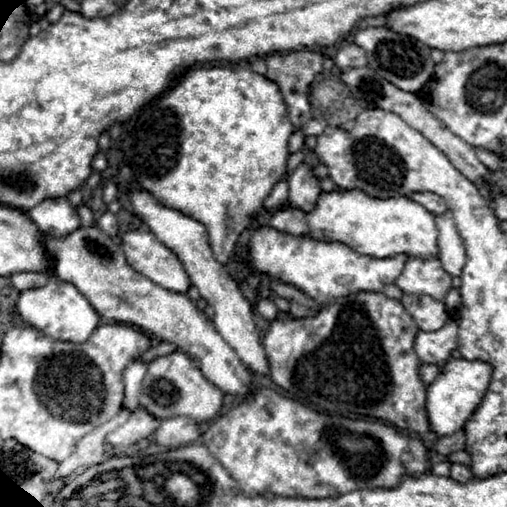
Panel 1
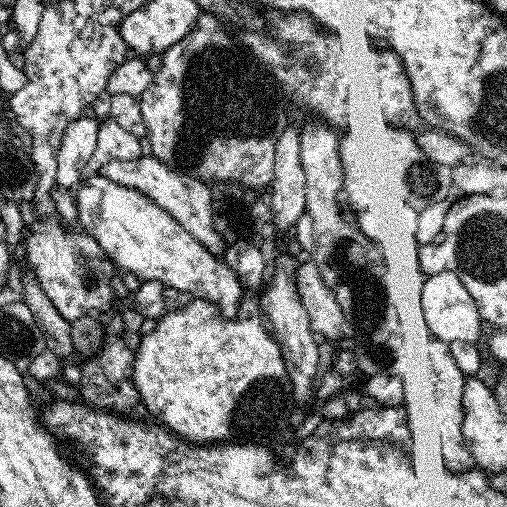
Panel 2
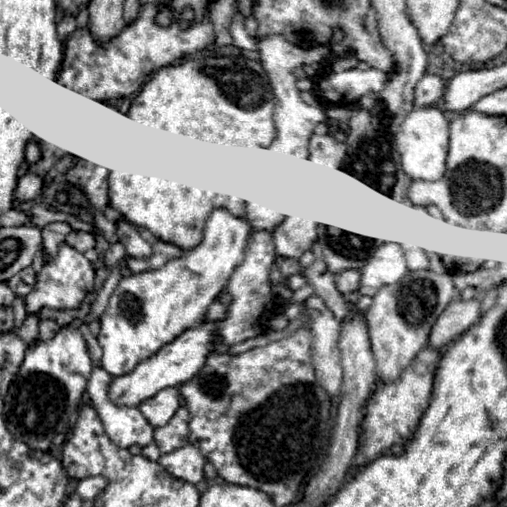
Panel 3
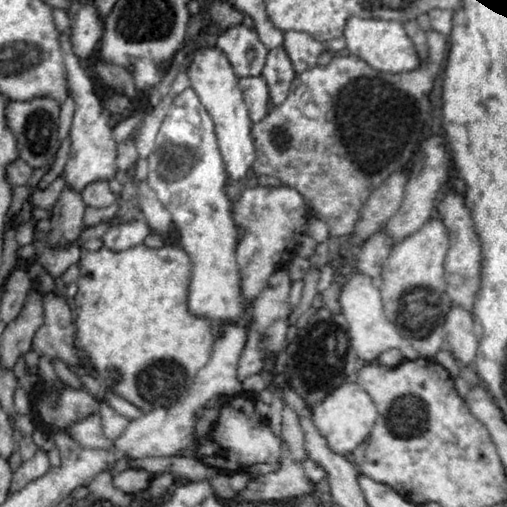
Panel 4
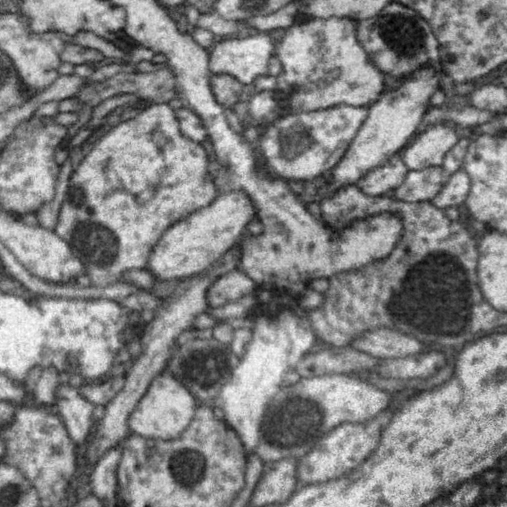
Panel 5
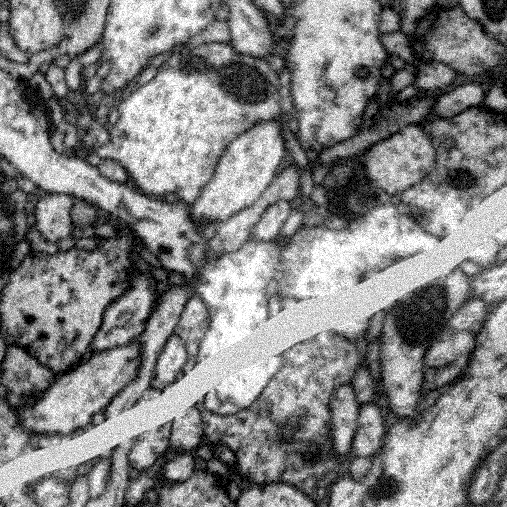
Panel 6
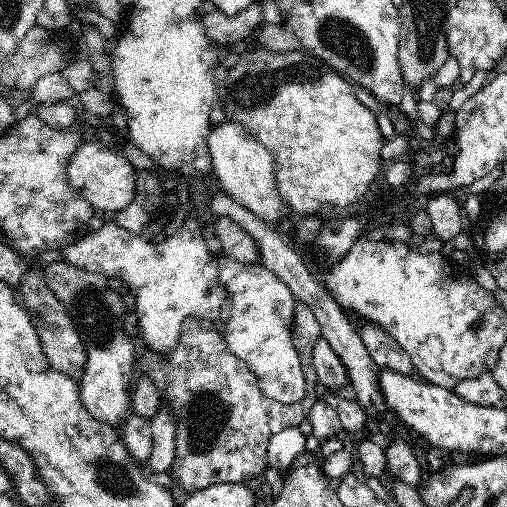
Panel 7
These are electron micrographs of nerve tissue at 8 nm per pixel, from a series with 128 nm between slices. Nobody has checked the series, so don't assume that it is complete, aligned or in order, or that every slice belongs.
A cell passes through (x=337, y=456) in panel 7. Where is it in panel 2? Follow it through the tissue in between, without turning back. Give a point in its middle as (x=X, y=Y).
(x=133, y=76)

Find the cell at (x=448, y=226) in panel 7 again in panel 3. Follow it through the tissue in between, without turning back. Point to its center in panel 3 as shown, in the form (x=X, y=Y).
(x=61, y=286)

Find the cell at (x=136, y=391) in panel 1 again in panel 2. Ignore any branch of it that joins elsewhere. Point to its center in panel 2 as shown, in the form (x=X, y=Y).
(x=429, y=221)

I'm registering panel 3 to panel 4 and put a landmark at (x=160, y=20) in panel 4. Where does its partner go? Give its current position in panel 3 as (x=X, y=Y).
(x=47, y=412)

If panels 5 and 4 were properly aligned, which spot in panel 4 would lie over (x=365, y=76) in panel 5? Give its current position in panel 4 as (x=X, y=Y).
(x=156, y=68)

